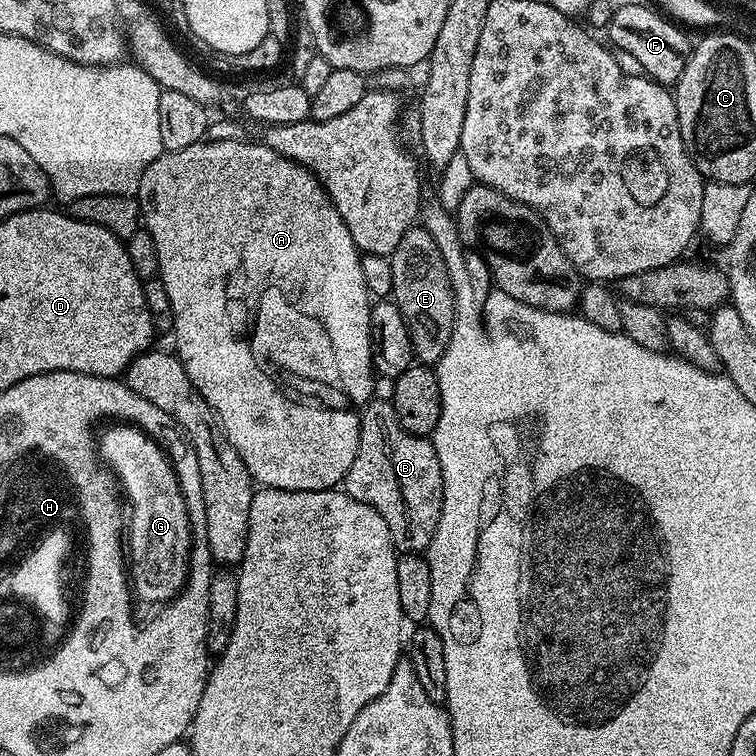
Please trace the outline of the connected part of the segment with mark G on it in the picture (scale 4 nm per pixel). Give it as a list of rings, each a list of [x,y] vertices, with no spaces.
[[[112,422],[104,433],[98,436],[98,456],[110,469],[119,487],[128,495],[128,504],[132,507],[132,529],[126,536],[132,539],[130,544],[130,588],[137,601],[148,606],[163,606],[175,598],[188,580],[188,555],[192,553],[192,526],[188,523],[188,511],[184,495],[172,462],[163,448],[152,437],[137,428],[123,422]]]

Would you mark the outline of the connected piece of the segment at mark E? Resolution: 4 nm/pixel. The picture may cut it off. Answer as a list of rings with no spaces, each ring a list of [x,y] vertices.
[[[413,226],[406,230],[406,234],[402,234],[402,242],[398,242],[390,259],[394,276],[390,299],[393,304],[398,306],[402,318],[406,322],[406,330],[410,330],[412,355],[419,363],[434,366],[442,358],[456,325],[456,295],[448,277],[446,262],[438,250],[438,242],[434,242],[432,235],[423,226]]]

